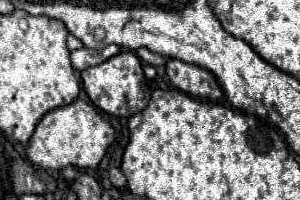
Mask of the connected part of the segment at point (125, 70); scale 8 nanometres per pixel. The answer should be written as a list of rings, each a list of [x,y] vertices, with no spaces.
[[[123,50],[117,56],[105,60],[103,64],[93,66],[93,68],[85,68],[81,72],[81,81],[93,106],[97,106],[99,110],[103,110],[109,116],[129,118],[129,116],[141,112],[149,104],[149,96],[151,96],[151,88],[147,86],[149,80],[143,76],[141,60],[131,50]]]

